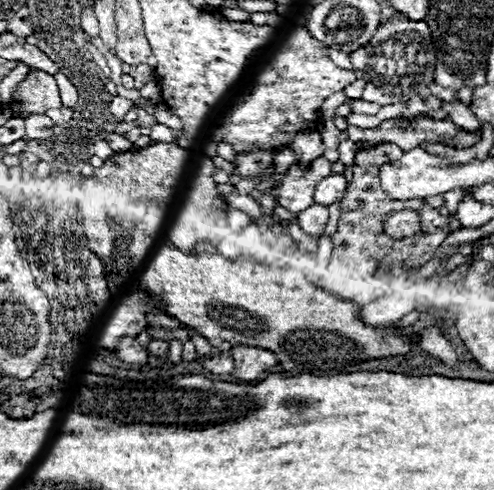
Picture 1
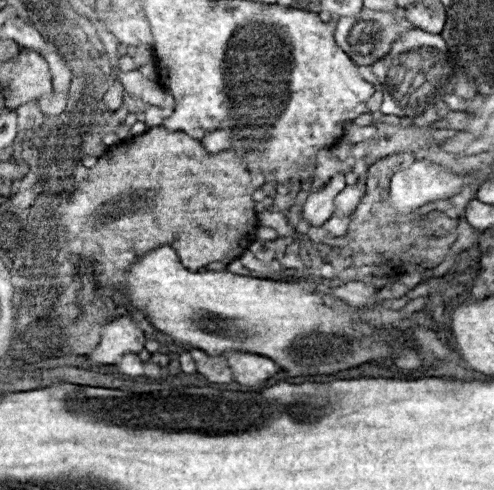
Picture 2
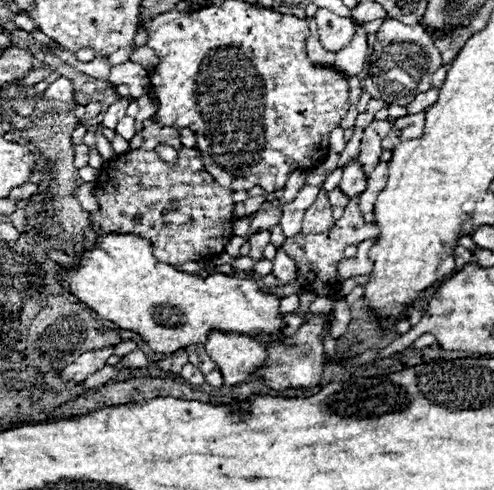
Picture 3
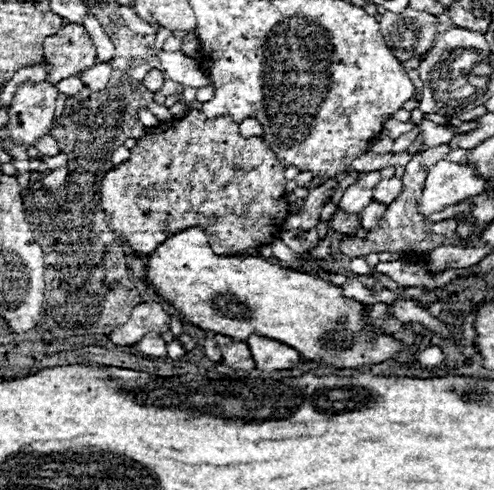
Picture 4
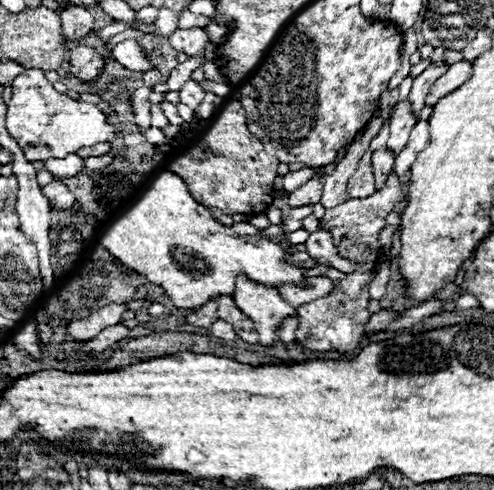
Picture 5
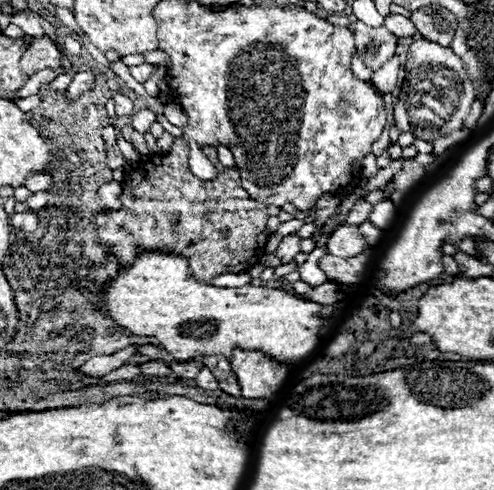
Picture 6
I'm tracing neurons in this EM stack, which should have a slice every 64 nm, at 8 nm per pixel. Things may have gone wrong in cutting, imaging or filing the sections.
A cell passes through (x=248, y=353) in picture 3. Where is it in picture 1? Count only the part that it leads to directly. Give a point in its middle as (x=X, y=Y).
(x=251, y=363)

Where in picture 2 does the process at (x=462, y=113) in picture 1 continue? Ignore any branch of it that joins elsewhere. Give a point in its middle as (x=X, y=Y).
(x=461, y=121)

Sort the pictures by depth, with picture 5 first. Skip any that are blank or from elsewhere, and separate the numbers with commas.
5, 3, 6, 4, 2, 1

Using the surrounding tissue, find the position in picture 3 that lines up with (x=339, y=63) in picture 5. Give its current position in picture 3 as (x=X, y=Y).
(x=284, y=101)

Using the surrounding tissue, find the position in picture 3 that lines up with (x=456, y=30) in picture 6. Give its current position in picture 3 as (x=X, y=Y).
(x=424, y=7)

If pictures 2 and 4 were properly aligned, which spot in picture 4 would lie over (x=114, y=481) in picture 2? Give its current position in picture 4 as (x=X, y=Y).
(x=132, y=462)

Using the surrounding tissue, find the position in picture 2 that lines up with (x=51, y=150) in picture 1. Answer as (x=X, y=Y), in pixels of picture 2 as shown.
(x=42, y=155)

